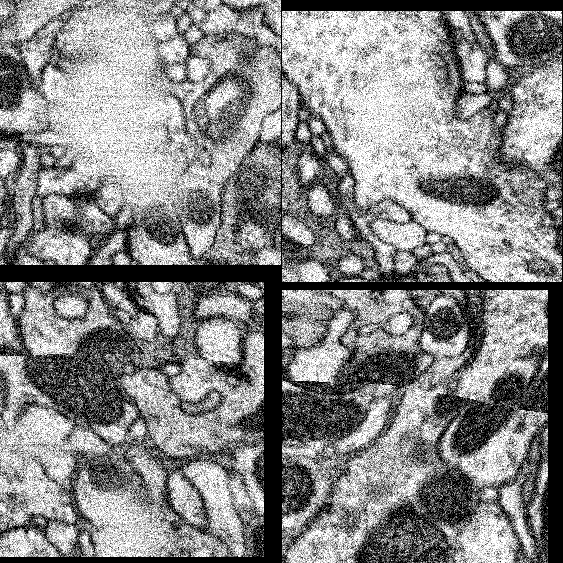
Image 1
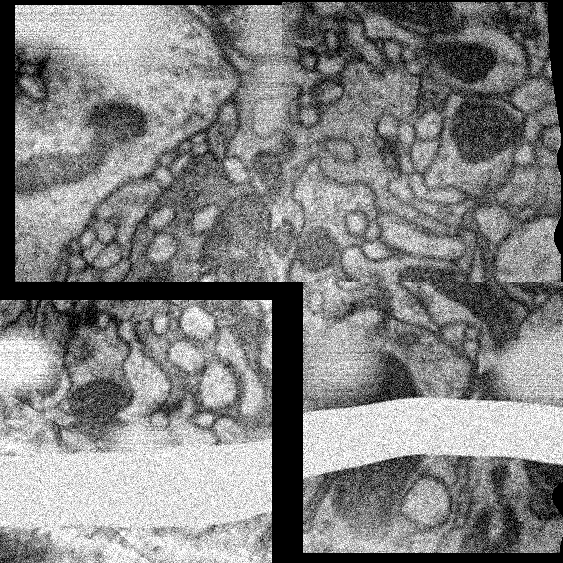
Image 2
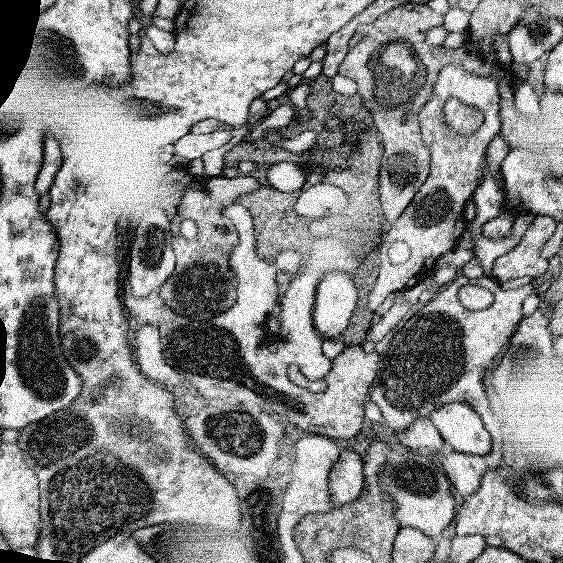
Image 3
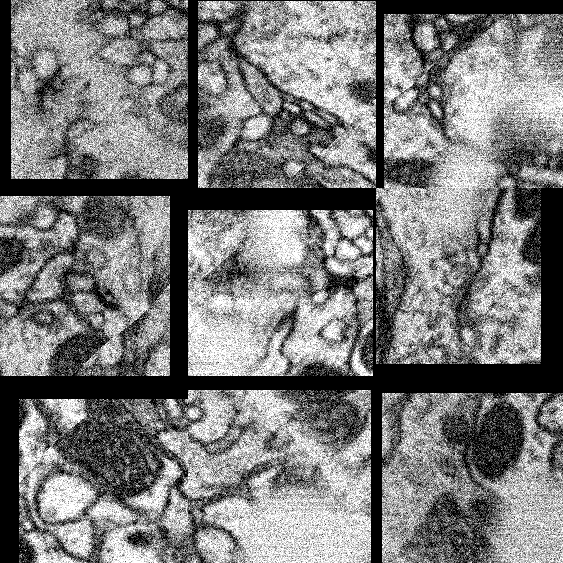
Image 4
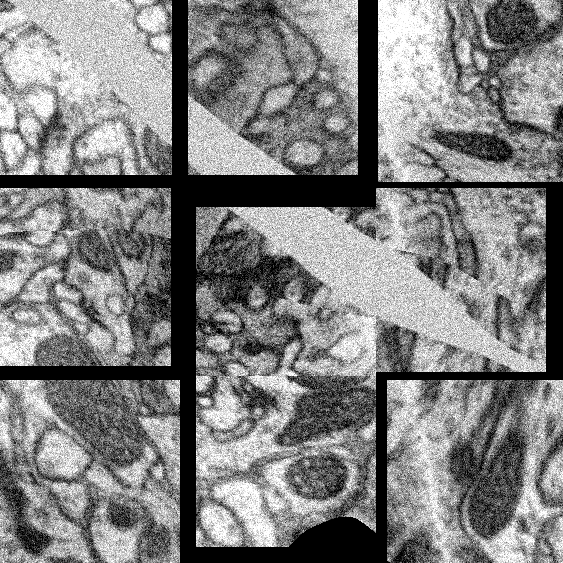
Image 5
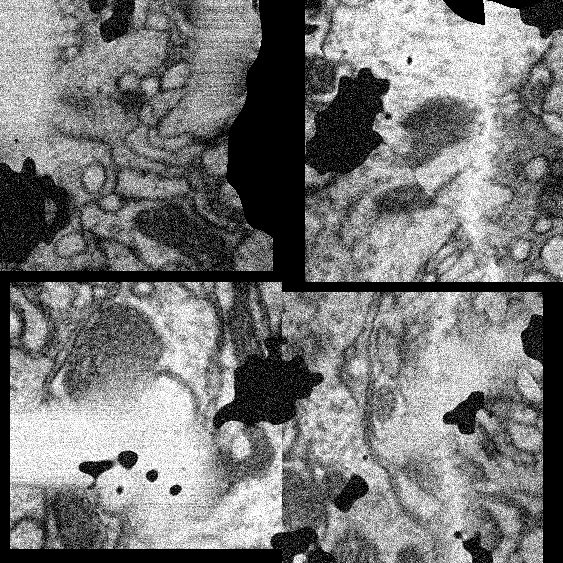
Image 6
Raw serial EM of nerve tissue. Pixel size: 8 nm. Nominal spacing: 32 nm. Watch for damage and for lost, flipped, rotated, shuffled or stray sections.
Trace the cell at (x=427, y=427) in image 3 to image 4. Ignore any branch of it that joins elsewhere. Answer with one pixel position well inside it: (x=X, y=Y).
(x=108, y=509)

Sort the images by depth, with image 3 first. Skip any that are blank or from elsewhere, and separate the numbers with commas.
3, 1, 5, 4, 2, 6

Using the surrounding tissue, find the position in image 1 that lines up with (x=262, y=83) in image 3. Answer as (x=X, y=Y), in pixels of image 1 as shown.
(x=347, y=145)

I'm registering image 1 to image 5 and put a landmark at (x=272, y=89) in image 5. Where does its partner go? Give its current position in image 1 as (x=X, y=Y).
(x=270, y=115)

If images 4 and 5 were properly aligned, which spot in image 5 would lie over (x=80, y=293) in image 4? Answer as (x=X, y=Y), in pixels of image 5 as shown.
(x=66, y=302)

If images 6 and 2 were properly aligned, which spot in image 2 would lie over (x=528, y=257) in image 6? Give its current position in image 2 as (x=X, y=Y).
(x=170, y=328)

